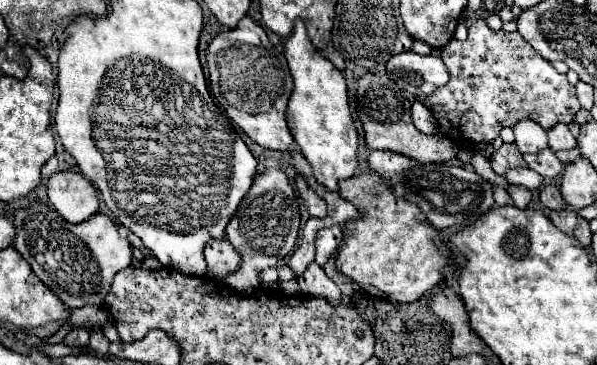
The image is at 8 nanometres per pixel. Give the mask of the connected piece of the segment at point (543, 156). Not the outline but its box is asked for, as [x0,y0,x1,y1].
[523,149,563,179]

